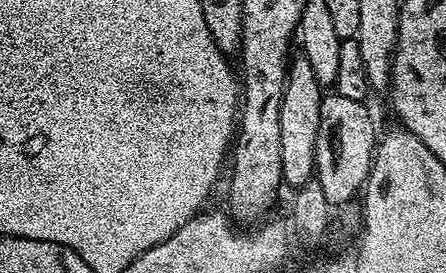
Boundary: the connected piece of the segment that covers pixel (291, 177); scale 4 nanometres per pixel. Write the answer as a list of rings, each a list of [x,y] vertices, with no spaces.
[[[302,56],[288,63],[281,102],[281,168],[284,183],[298,188],[314,177],[317,133],[320,128],[323,88]]]

